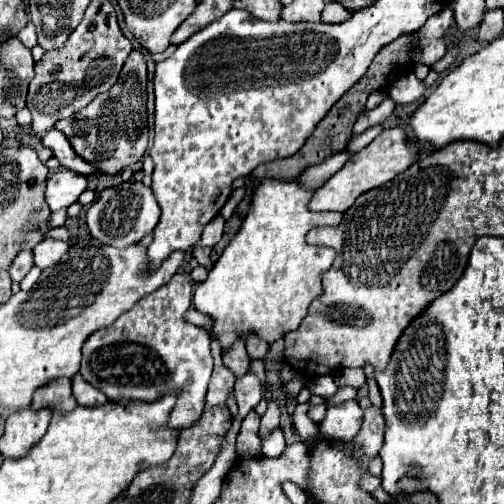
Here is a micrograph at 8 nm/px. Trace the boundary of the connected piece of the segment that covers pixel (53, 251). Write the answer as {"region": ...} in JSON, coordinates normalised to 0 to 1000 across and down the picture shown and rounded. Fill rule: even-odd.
{"region":[[[91,472],[91,480],[79,480],[63,500],[67,500],[67,528],[75,532],[99,532],[111,520],[119,520],[119,512],[135,500],[135,484],[119,480],[119,476],[103,476]]]}

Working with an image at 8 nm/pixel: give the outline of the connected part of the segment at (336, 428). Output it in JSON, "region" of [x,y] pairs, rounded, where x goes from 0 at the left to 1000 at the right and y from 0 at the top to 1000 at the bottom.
{"region":[[[706,794],[683,798],[675,806],[651,806],[651,821],[633,841],[635,861],[663,877],[698,877],[718,849],[722,817]]]}

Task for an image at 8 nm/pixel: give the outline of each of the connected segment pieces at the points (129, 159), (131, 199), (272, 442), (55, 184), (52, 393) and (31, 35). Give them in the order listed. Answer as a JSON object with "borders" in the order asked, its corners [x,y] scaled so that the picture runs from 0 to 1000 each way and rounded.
{"borders":[[[[258,103],[238,159],[206,187],[187,194],[171,214],[155,218],[139,234],[111,242],[111,258],[127,262],[147,298],[187,321],[206,345],[234,345],[246,333],[274,321],[294,290],[294,242],[290,242],[290,119],[278,103]]],[[[242,361],[230,373],[206,377],[171,421],[171,444],[179,452],[183,472],[198,476],[210,488],[230,492],[274,484],[290,464],[302,460],[313,437],[317,437],[317,409],[306,393],[306,381],[282,369],[282,361]]],[[[544,853],[528,873],[520,873],[520,897],[524,905],[532,909],[544,909],[544,905],[560,905],[567,893],[567,877],[563,877],[563,865],[560,865],[560,853]]],[[[143,337],[103,341],[91,361],[91,401],[99,417],[135,413],[159,393],[159,385],[171,373],[175,373],[175,357],[163,345],[147,345]]],[[[119,750],[115,758],[99,758],[99,766],[83,766],[83,774],[71,774],[67,794],[63,794],[63,810],[79,813],[79,810],[99,810],[103,817],[139,817],[147,813],[155,802],[143,786],[143,770],[139,770],[139,754]]],[[[56,44],[56,52],[36,63],[36,79],[40,79],[52,95],[60,95],[60,99],[71,91],[71,60],[67,60],[67,48],[63,48],[63,44]]]]}

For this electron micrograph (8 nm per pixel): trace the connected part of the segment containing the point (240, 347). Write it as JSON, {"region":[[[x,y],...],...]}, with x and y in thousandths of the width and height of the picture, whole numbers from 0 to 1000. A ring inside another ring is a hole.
{"region":[[[464,679],[464,687],[440,706],[440,714],[444,714],[448,730],[456,730],[464,738],[468,750],[496,738],[496,710],[492,710],[484,679]]]}

